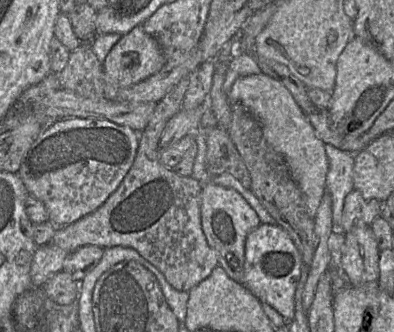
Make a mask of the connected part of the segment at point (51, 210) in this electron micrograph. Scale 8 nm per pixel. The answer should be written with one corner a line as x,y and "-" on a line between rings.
61,119
44,128
17,174
29,195
43,202
49,221
58,228
91,214
108,199
132,167
138,144
138,132
106,119

